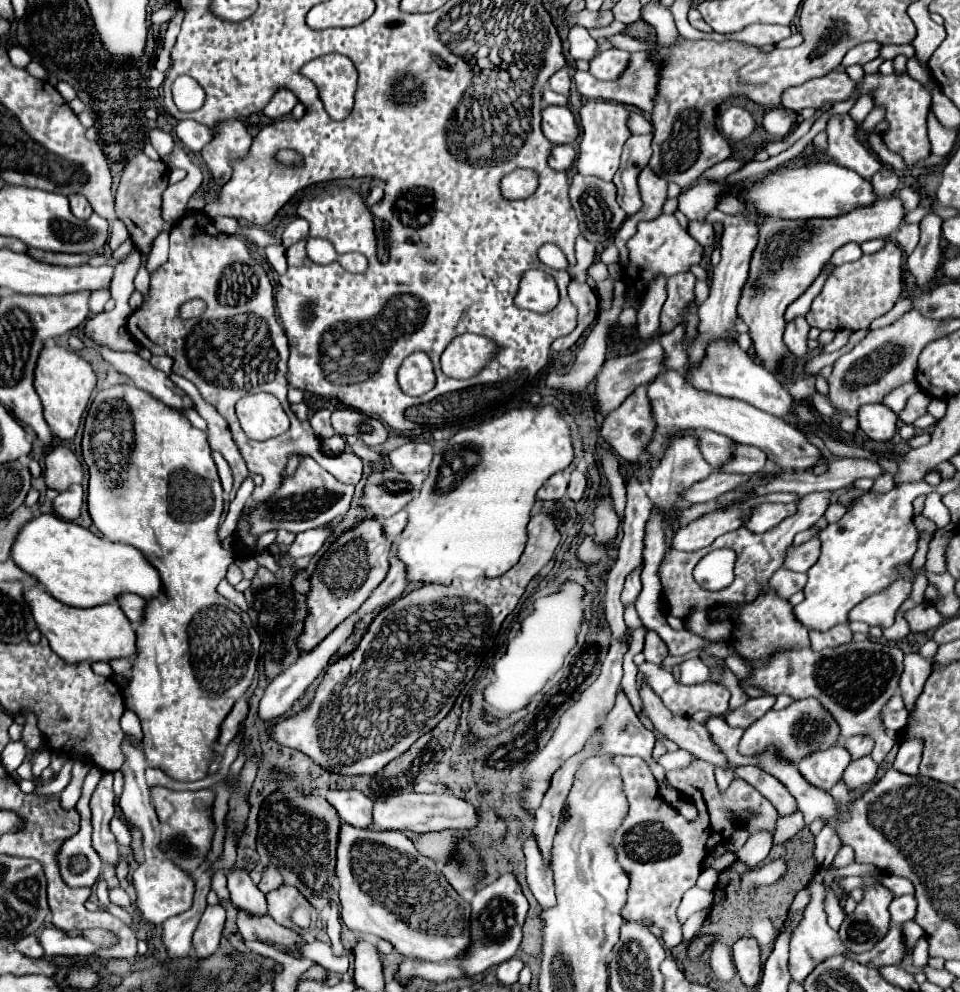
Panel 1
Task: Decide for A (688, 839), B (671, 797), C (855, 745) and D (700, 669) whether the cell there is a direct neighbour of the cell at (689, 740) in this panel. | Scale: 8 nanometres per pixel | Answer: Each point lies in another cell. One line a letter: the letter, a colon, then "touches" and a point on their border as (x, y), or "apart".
A: touches (704, 760)
B: apart
C: apart
D: apart

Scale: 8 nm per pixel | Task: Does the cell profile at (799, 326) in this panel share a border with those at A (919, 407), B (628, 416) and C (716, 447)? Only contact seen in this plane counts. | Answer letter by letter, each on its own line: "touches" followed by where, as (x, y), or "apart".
A: apart
B: apart
C: apart

